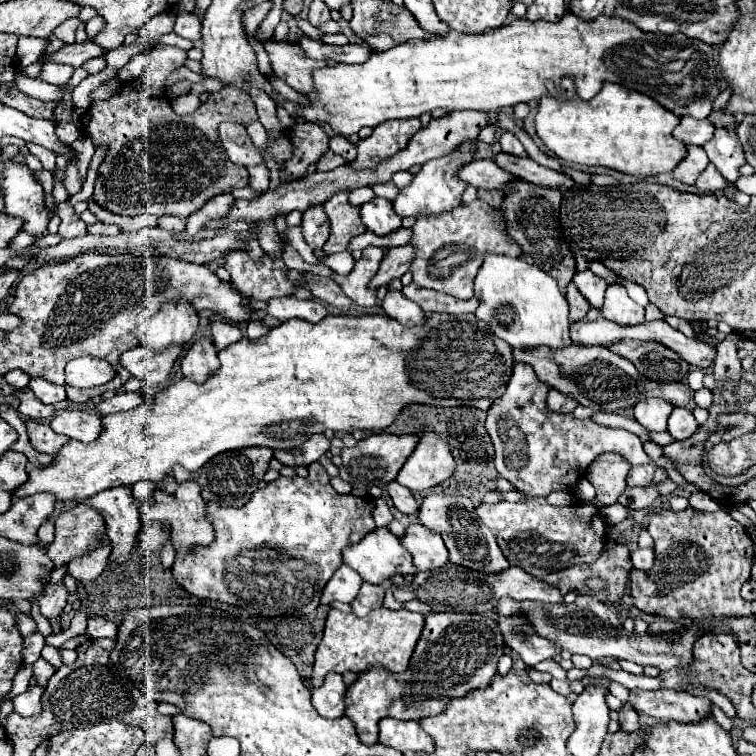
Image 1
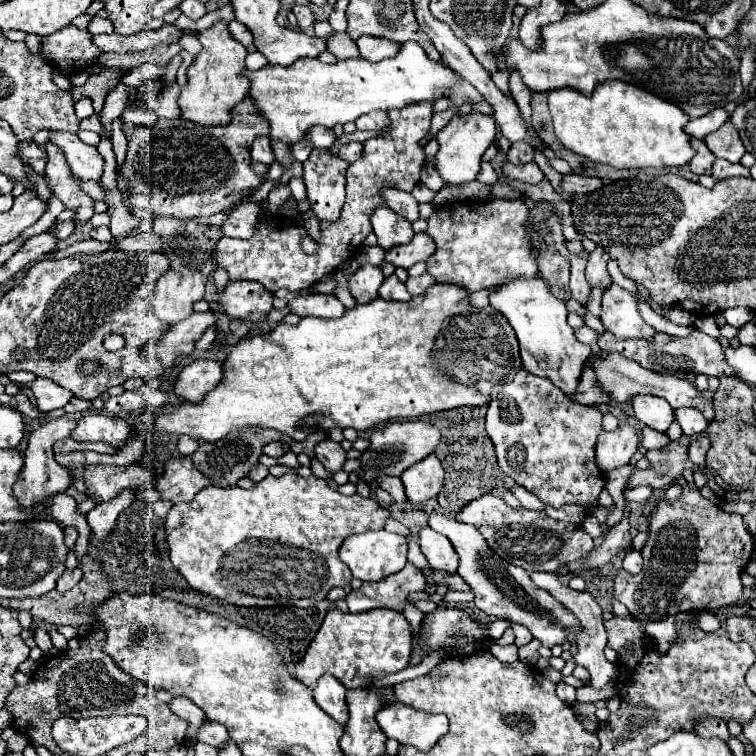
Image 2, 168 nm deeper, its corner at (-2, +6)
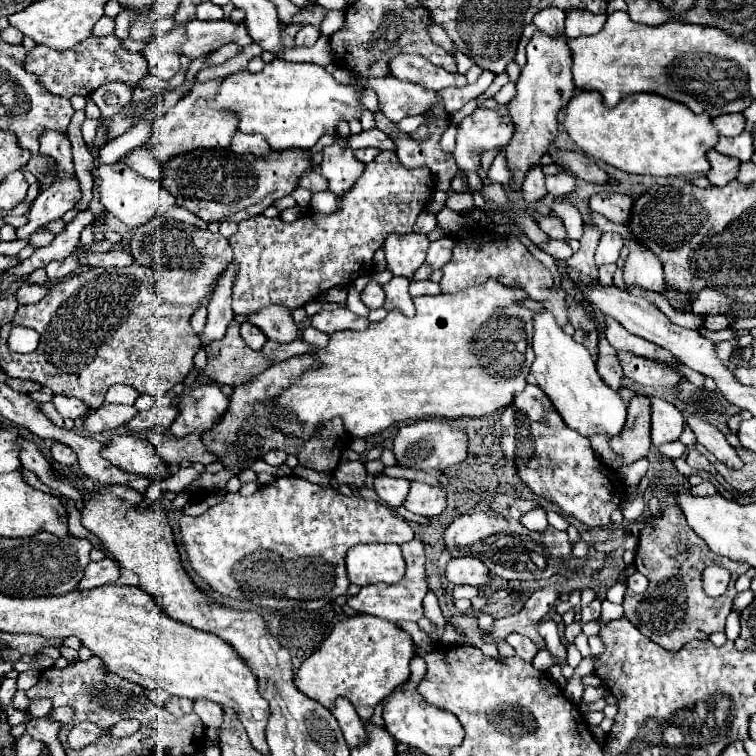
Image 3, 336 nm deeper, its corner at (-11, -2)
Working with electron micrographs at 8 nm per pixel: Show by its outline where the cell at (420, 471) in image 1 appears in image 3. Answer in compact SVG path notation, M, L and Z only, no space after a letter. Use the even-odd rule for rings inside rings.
M412 483L404 507L416 515L438 517L446 509L446 491L424 483Z

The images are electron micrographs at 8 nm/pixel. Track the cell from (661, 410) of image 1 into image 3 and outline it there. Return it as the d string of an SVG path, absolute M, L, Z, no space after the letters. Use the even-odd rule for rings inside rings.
M650 396L651 442L654 447L676 441L684 429L684 417L680 409L664 399Z

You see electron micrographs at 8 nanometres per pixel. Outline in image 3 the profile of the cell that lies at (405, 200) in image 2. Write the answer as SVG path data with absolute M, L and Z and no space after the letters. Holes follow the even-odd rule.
M424 211L420 213L418 221L416 221L416 227L414 227L414 233L430 233L432 229L436 227L436 215L430 213L430 211Z

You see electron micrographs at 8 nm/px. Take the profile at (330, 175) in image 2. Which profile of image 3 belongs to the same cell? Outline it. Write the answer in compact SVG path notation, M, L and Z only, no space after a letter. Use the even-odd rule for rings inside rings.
M336 135L334 143L330 147L324 147L320 173L330 181L330 191L336 197L342 197L356 183L362 171L364 163L356 161L352 147L344 145L344 137Z

